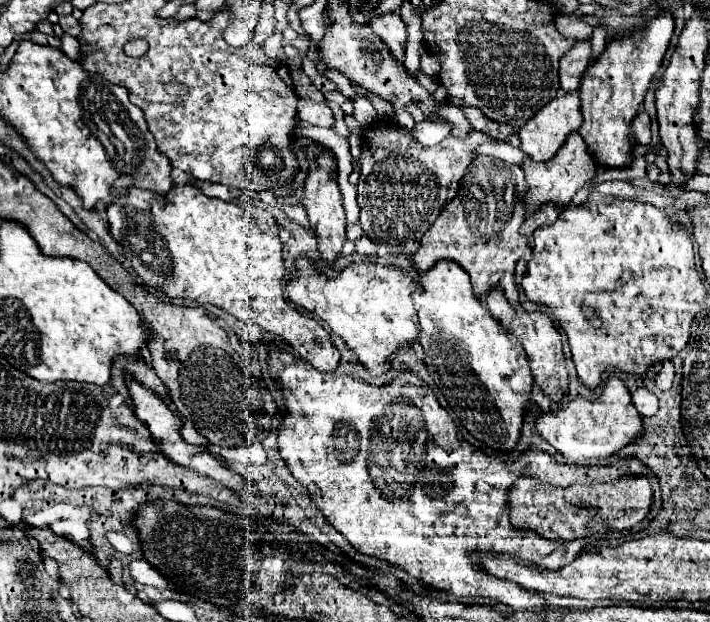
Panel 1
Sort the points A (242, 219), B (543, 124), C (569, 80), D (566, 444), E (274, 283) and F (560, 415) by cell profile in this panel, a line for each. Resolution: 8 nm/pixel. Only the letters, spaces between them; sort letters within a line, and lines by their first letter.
A E
B
C
D F

